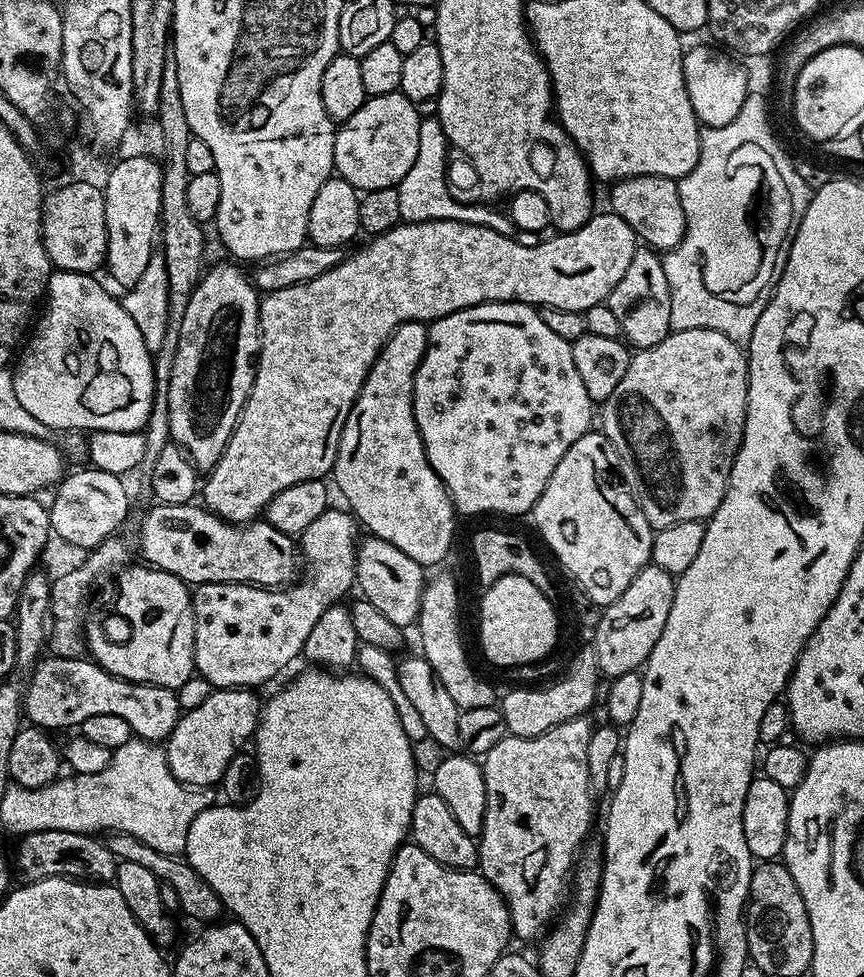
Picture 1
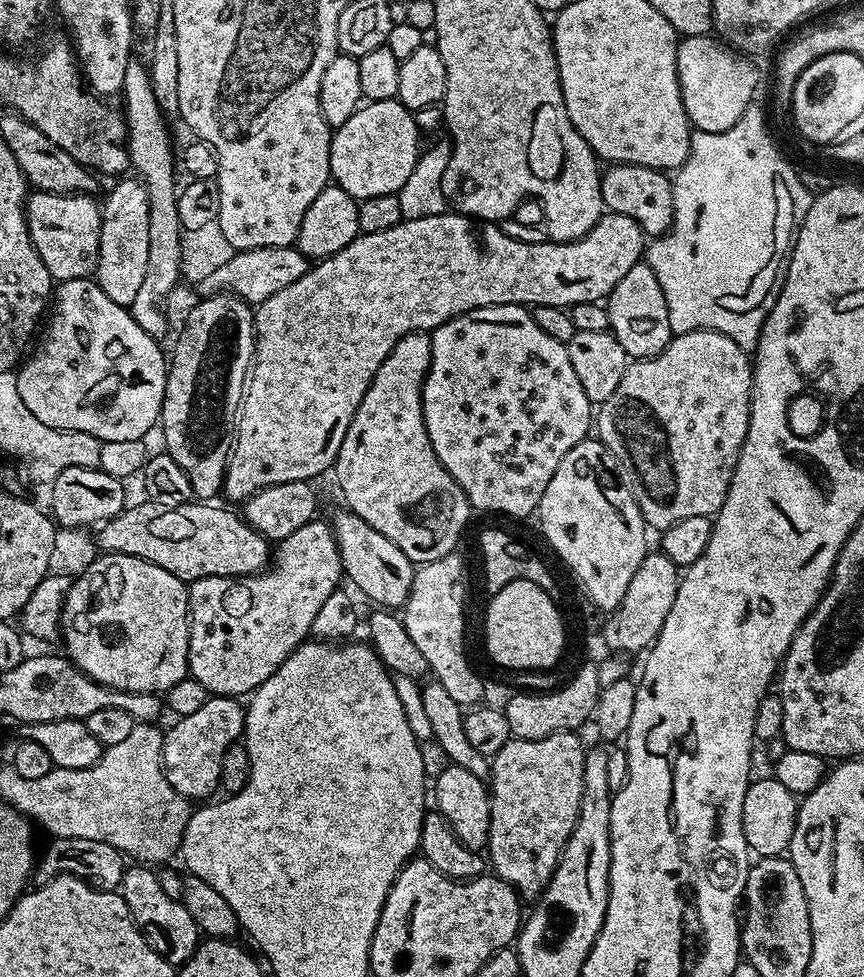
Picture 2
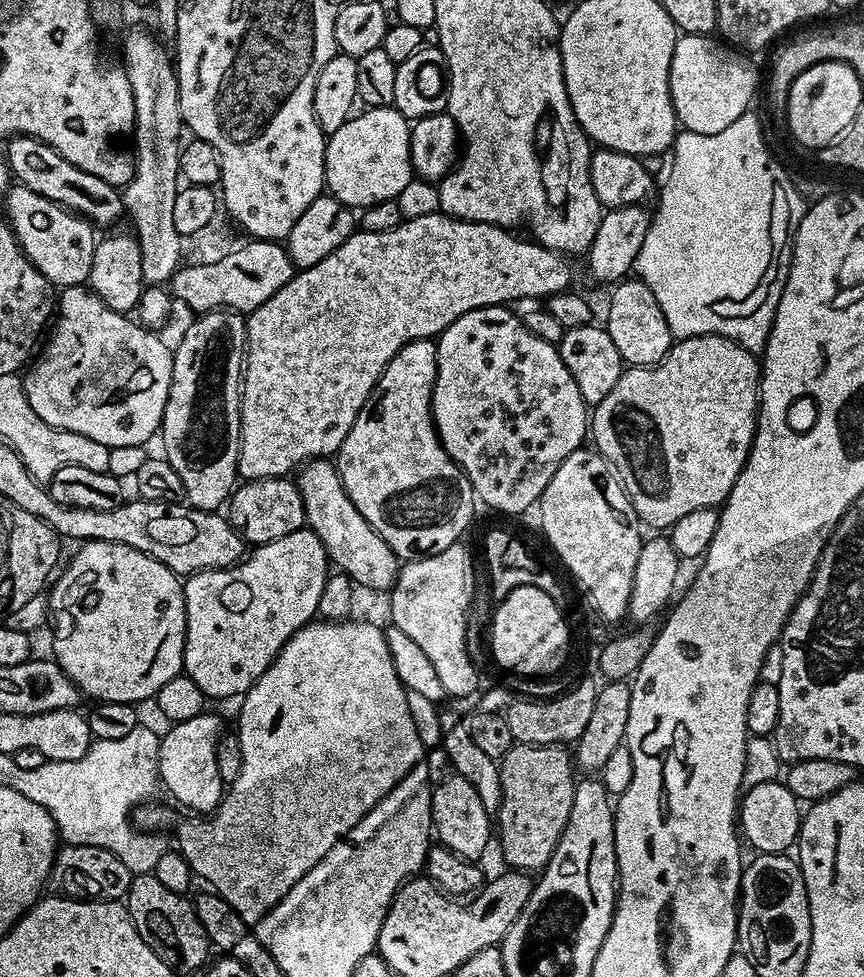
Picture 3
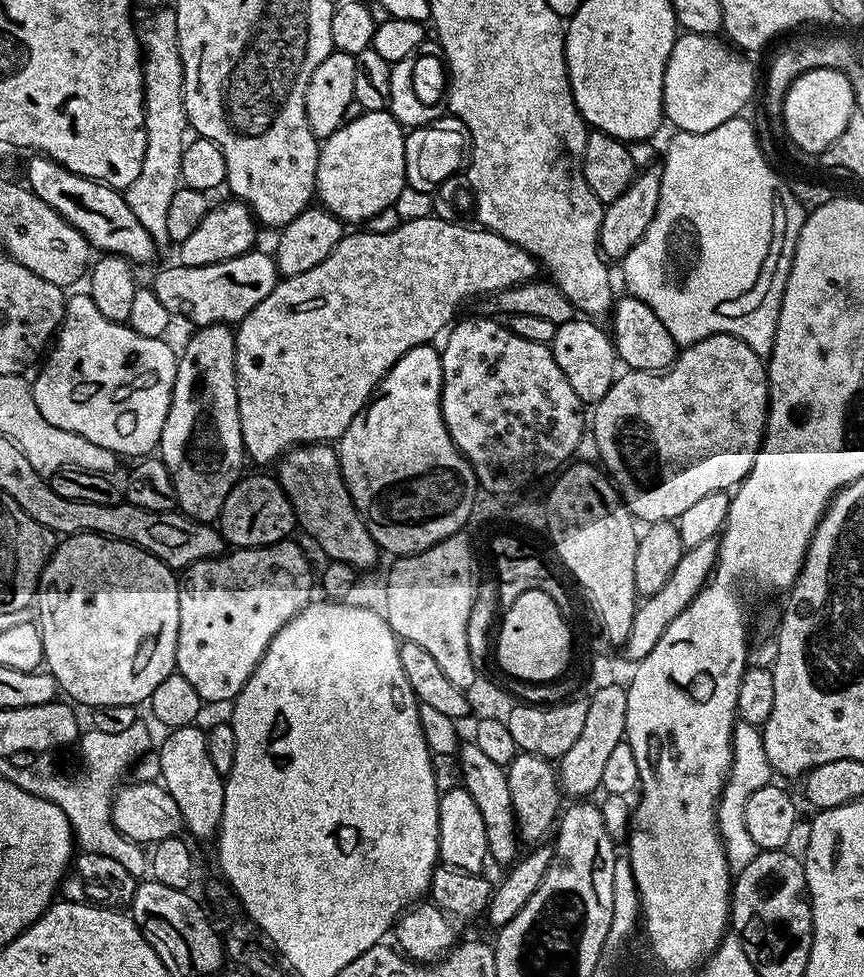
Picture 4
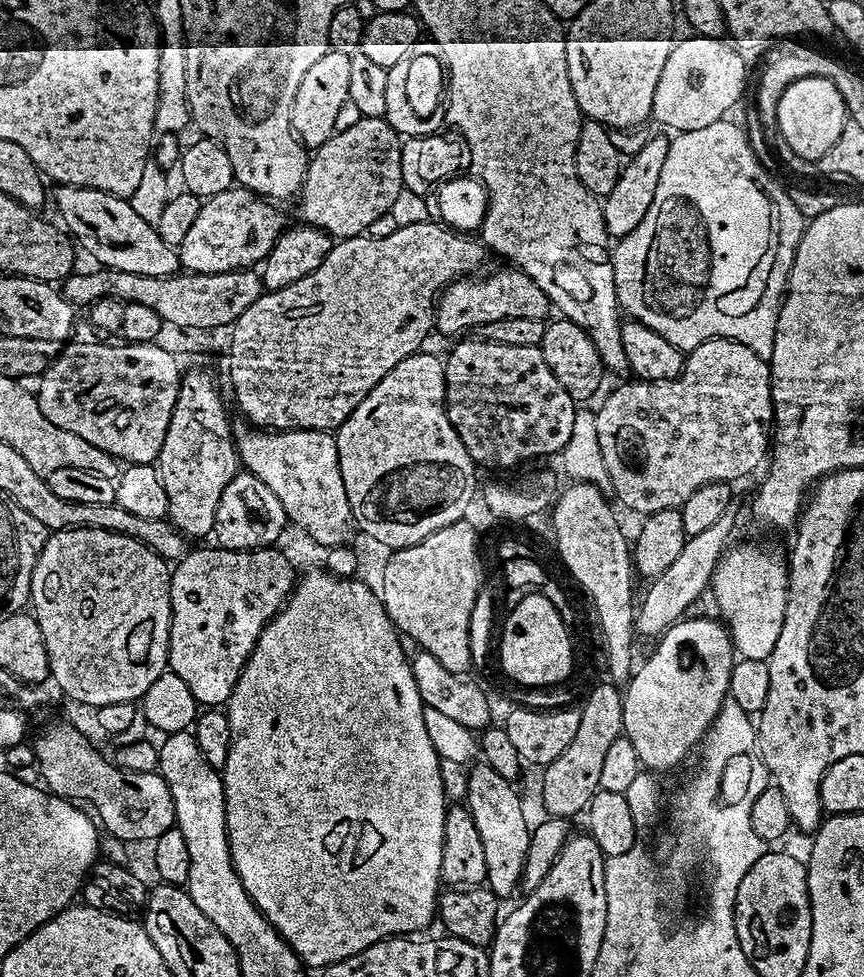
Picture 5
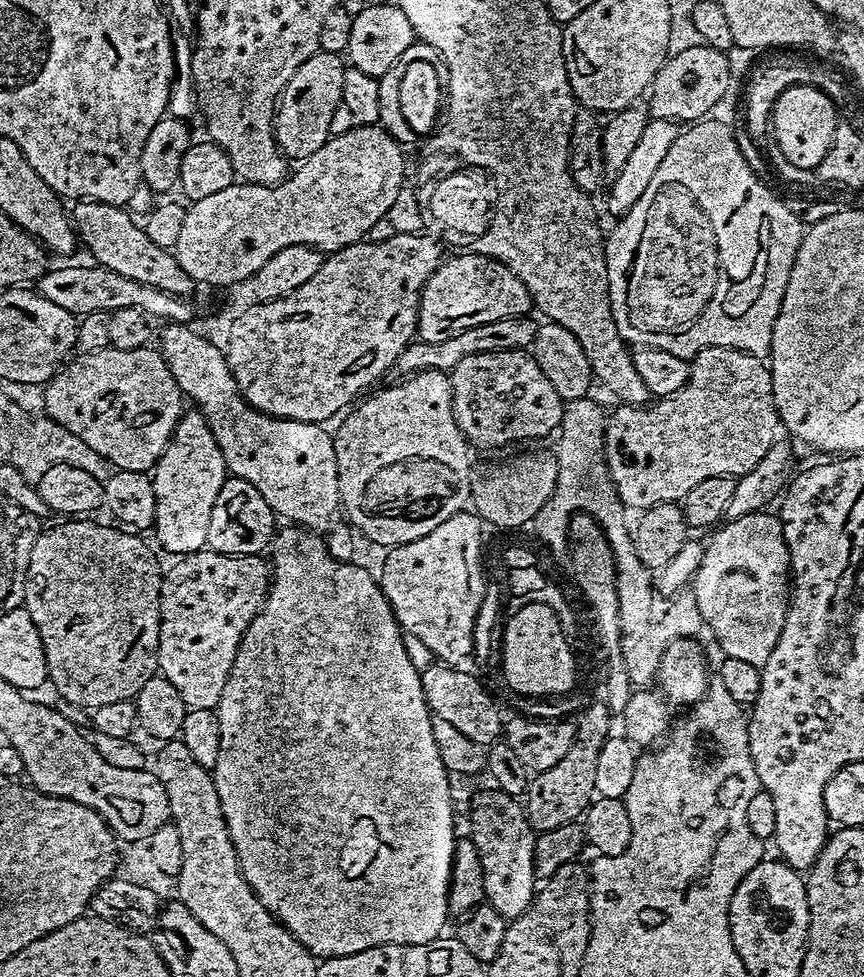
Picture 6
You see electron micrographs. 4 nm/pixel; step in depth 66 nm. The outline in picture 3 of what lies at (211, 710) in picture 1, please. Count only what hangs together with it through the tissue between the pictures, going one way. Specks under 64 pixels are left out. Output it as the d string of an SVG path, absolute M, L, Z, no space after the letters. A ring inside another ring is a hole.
M211 710L198 713L186 722L169 727L168 733L160 736L160 757L158 758L159 783L192 814L212 814L226 795L226 786L218 774L216 747L222 735L220 720Z

